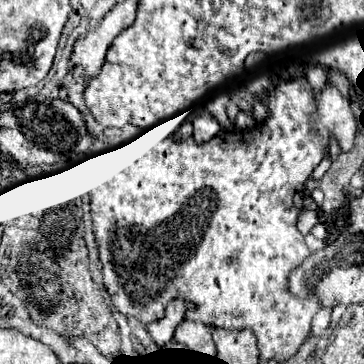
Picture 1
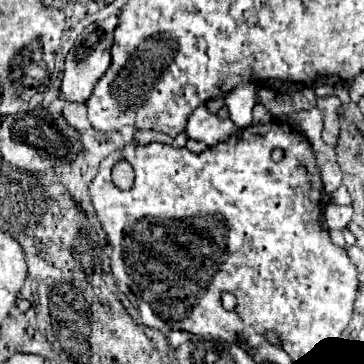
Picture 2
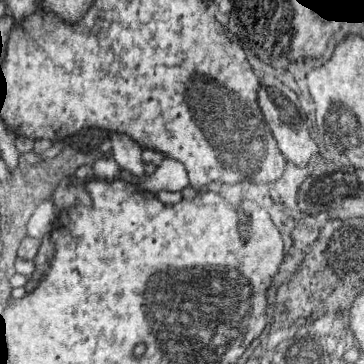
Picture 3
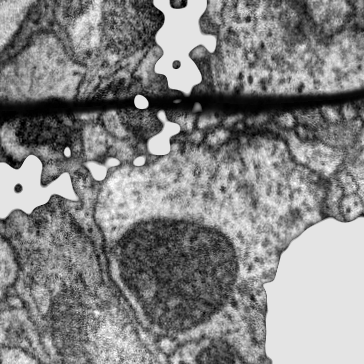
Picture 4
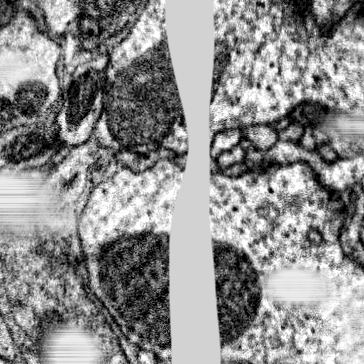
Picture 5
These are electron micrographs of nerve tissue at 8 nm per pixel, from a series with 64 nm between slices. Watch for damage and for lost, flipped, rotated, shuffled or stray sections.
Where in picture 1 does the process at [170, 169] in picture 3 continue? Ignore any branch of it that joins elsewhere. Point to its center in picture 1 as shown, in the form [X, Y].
[205, 129]

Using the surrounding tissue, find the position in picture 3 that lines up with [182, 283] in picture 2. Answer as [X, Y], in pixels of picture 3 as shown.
[188, 335]

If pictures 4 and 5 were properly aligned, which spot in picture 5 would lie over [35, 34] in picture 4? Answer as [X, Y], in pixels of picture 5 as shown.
[10, 4]

